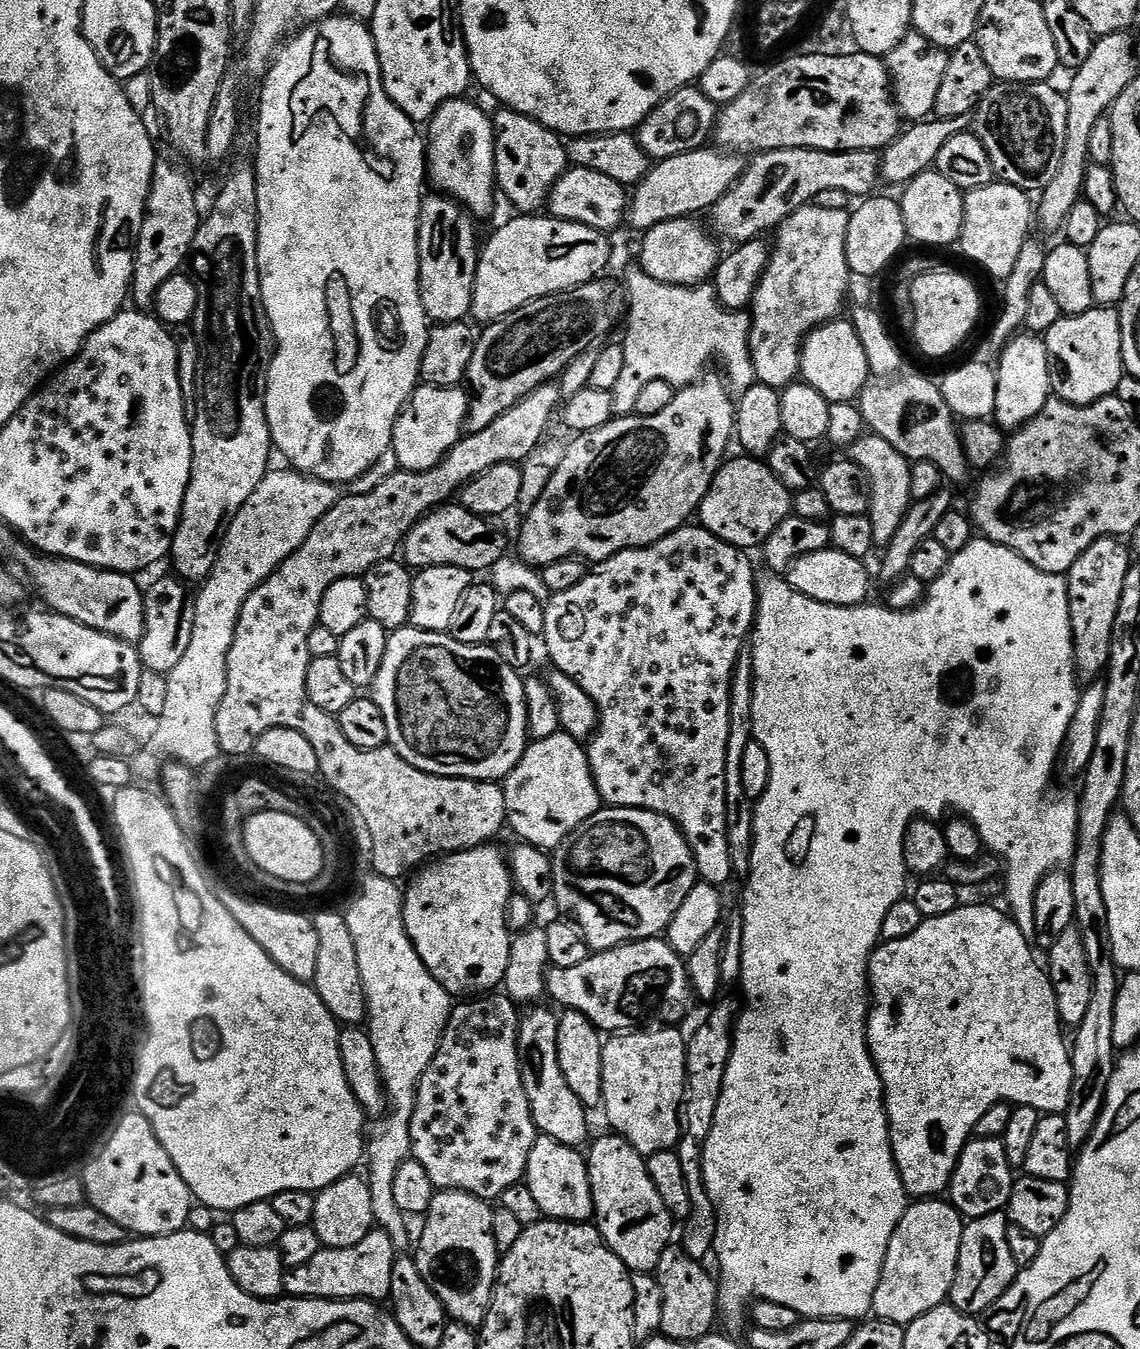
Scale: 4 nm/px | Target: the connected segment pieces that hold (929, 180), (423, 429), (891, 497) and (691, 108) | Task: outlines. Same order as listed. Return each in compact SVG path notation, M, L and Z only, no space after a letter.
M929 170L918 174L903 185L904 197L898 203L904 219L904 230L909 241L916 244L929 244L932 248L955 245L962 234L964 221L964 192L950 182L941 172Z
M421 383L408 399L408 405L400 411L396 425L392 431L391 455L396 455L396 460L405 472L425 472L442 458L466 432L468 419L468 402L470 396L463 387L443 388L433 384Z
M864 434L860 440L849 445L846 456L858 466L862 466L862 470L866 470L866 478L870 478L872 501L867 516L870 518L870 526L874 526L874 542L877 546L886 545L890 538L894 538L898 526L902 526L902 518L914 502L910 494L912 464L905 456L898 454L898 450L890 446L890 442L871 434Z
M700 87L680 88L672 96L667 96L640 124L638 139L642 150L646 150L653 161L659 162L703 148L713 139L717 115L718 105L710 102Z

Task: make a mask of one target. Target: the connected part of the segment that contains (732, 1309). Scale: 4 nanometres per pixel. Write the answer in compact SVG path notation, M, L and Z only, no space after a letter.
M973 538L966 546L966 550L953 552L952 560L942 570L942 574L933 584L927 585L926 595L917 608L910 610L894 610L883 603L872 604L865 602L858 606L830 606L822 602L814 602L814 598L806 598L798 590L788 584L787 579L776 574L764 574L756 582L756 622L750 633L750 652L752 648L752 672L756 677L752 680L752 733L751 739L758 741L762 750L770 754L770 782L766 790L755 801L756 817L752 820L752 832L756 837L752 840L752 869L748 872L748 885L744 888L744 929L740 932L740 980L744 983L744 1008L739 1013L738 1023L734 1028L732 1038L732 1053L730 1062L726 1066L726 1078L722 1082L722 1090L718 1098L718 1106L714 1110L714 1126L706 1138L704 1147L704 1185L710 1194L710 1202L714 1202L714 1210L718 1218L718 1234L714 1260L720 1263L718 1271L718 1291L720 1294L719 1311L728 1316L745 1315L746 1309L757 1300L769 1300L779 1304L788 1304L790 1310L797 1312L801 1318L809 1320L851 1320L860 1322L869 1315L870 1306L874 1302L874 1290L878 1290L878 1278L882 1274L882 1266L886 1258L886 1250L890 1246L890 1238L902 1222L902 1214L908 1209L910 1197L900 1177L900 1171L894 1158L892 1149L892 1135L888 1129L888 1111L884 1105L884 1083L876 1064L872 1060L872 1052L868 1049L868 1014L870 1011L870 989L868 986L868 963L872 951L881 943L882 922L886 922L886 910L894 906L894 902L905 899L909 891L910 873L907 868L906 858L903 857L903 842L906 838L907 828L913 820L921 818L940 822L952 811L957 817L969 820L978 830L981 845L988 848L993 857L999 858L1008 867L1008 884L1012 887L1012 908L1010 915L1016 921L1022 934L1026 937L1035 937L1036 928L1034 920L1034 898L1039 884L1051 872L1059 869L1062 862L1071 861L1076 854L1076 842L1080 830L1080 806L1075 795L1073 796L1048 796L1048 783L1052 780L1052 771L1057 771L1058 761L1062 749L1068 738L1070 722L1074 719L1074 712L1078 710L1081 681L1078 679L1076 659L1074 658L1074 642L1072 641L1072 627L1070 626L1070 598L1068 597L1068 581L1064 576L1046 574L1038 570L1026 558L1022 558L1005 544L996 544L987 538Z

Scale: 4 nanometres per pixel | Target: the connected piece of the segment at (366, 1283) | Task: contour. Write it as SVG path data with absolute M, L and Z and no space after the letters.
M373 1230L358 1246L321 1247L310 1262L284 1273L284 1291L298 1300L371 1300L384 1302L390 1294L390 1274L398 1259L398 1249L385 1232Z

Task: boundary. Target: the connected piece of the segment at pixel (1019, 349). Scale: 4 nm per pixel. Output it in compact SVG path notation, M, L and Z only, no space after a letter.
M1017 334L1003 347L998 357L1000 364L995 365L998 394L994 420L1005 430L1019 430L1039 414L1053 395L1048 351L1039 335Z

